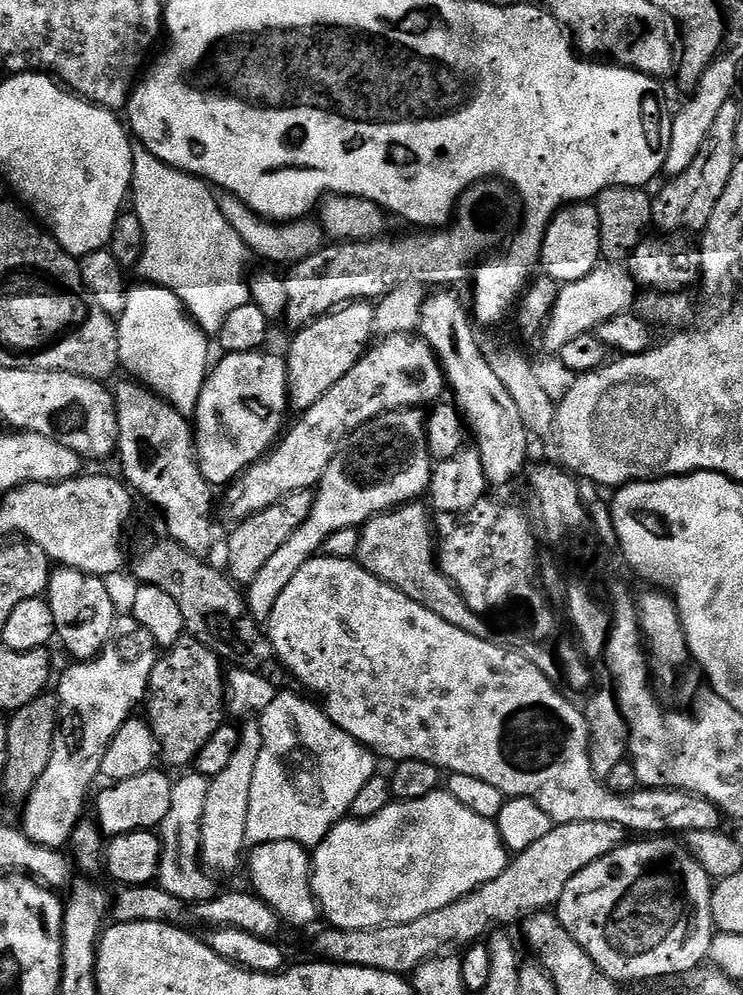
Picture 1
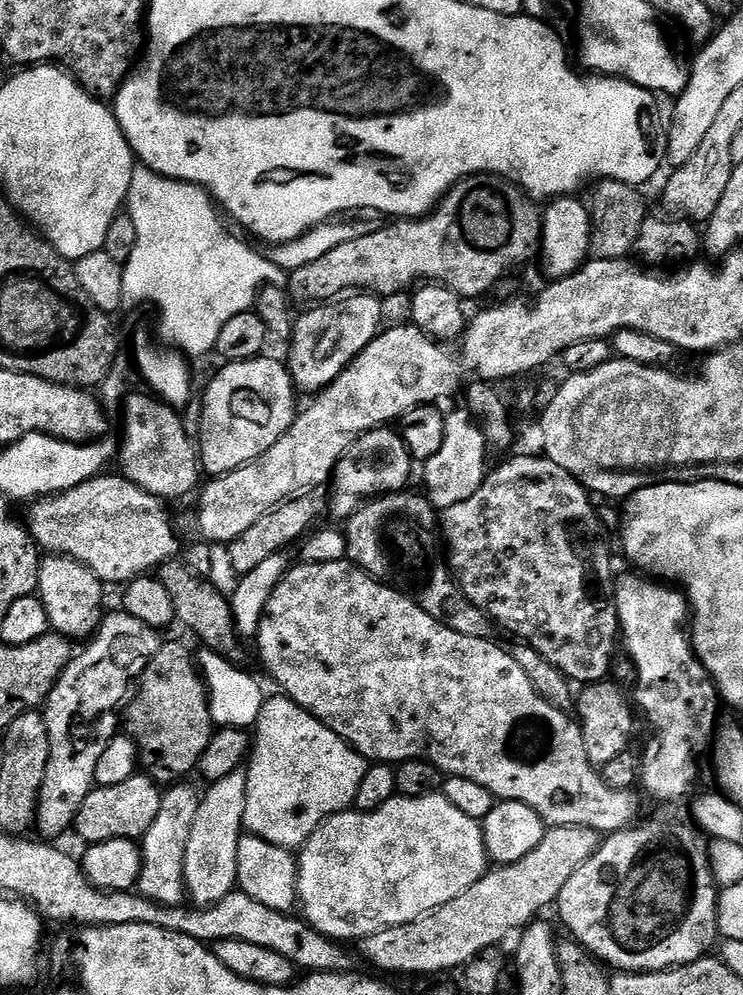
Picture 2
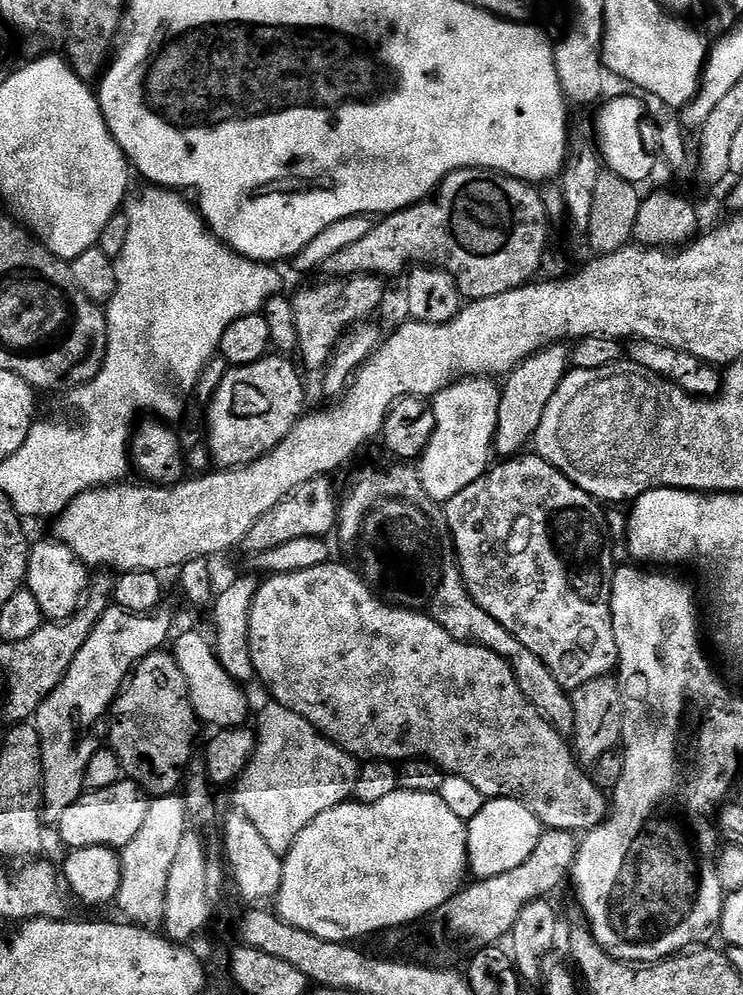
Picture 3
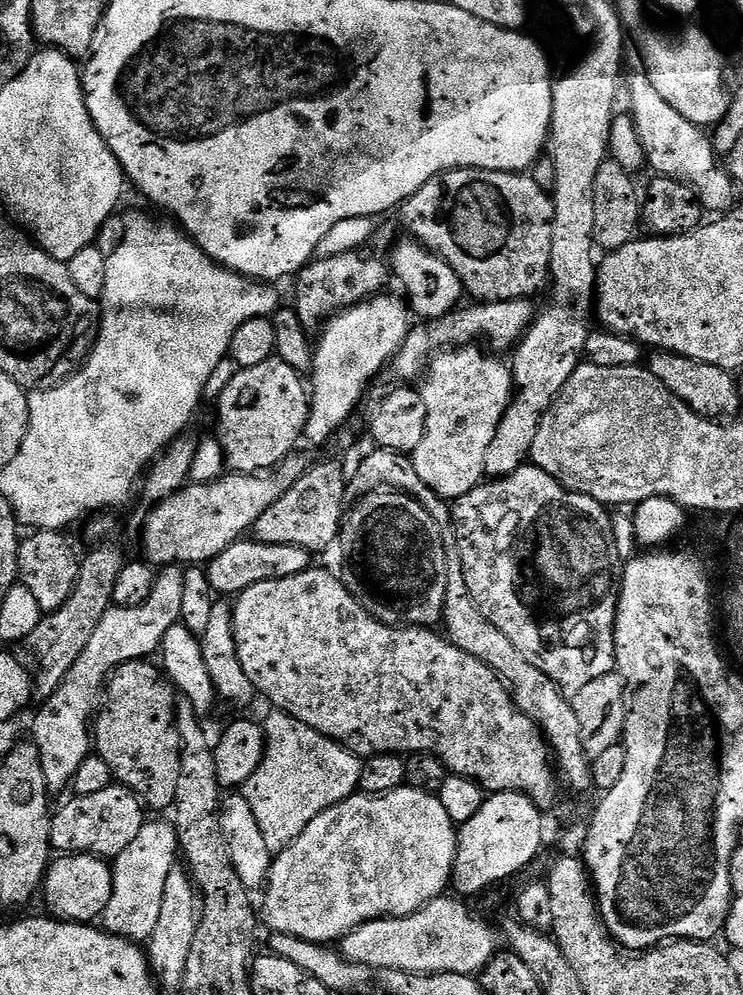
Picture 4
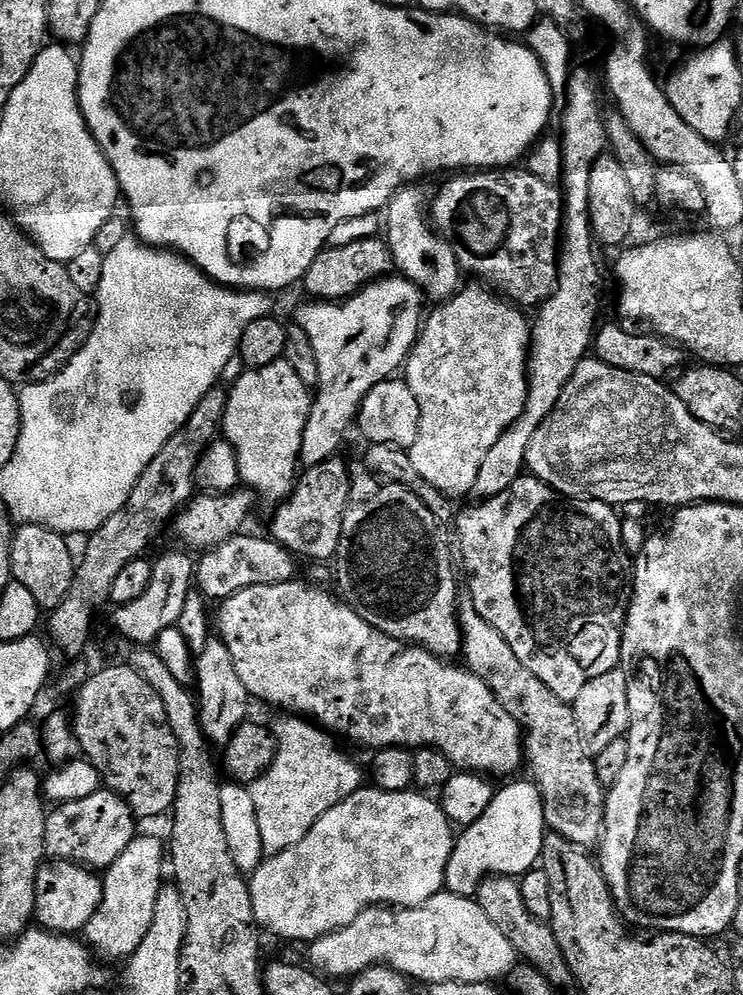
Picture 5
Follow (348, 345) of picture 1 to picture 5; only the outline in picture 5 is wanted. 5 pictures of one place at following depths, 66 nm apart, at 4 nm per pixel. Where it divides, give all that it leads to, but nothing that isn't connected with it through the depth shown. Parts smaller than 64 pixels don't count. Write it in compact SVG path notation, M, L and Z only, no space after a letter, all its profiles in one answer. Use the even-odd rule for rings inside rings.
M371 236L362 238L362 242L350 242L346 246L326 246L318 258L310 262L310 270L306 270L302 288L317 301L343 301L373 281L391 277L393 272L394 265L387 239Z

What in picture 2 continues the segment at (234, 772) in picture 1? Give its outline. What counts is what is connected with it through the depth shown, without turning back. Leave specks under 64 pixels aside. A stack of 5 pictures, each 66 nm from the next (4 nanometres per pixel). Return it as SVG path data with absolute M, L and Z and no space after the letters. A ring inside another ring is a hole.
M241 770L207 785L208 793L200 797L194 826L190 826L190 839L186 841L184 861L184 887L191 903L196 906L217 904L226 894L237 891L238 842L245 831L247 771Z

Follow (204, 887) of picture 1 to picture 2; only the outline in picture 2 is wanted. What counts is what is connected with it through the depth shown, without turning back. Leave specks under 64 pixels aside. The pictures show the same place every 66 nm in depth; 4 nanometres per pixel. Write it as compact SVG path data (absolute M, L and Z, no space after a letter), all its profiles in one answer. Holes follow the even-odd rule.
M187 784L171 785L164 792L158 818L154 818L154 826L150 826L142 838L144 865L140 871L138 891L147 900L165 906L180 906L186 900L183 860L186 858L186 841L190 839L190 826L194 826L194 814L198 814L201 797L199 791Z

